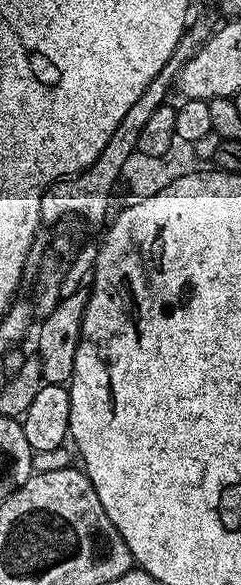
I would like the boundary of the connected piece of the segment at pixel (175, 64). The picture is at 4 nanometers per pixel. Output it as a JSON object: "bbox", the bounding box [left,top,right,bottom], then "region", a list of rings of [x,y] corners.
{"bbox":[42,25,207,227],"region":[[[190,25],[186,29],[185,35],[182,36],[175,48],[175,52],[171,52],[171,60],[167,60],[167,64],[163,64],[159,76],[155,76],[155,80],[151,80],[151,84],[147,84],[143,96],[139,96],[139,100],[135,100],[135,104],[131,104],[127,116],[123,116],[123,120],[116,123],[115,132],[111,132],[111,140],[107,140],[103,152],[99,152],[99,156],[86,170],[62,181],[52,183],[42,193],[42,223],[54,224],[65,216],[78,215],[84,223],[93,227],[99,225],[101,221],[104,223],[110,217],[109,197],[112,196],[113,190],[115,194],[115,187],[120,183],[123,164],[126,162],[127,156],[137,153],[139,132],[143,132],[143,127],[147,125],[149,117],[155,113],[155,108],[166,105],[168,98],[165,97],[169,94],[169,86],[171,90],[171,87],[176,83],[177,73],[181,71],[183,64],[187,64],[187,60],[191,60],[191,56],[195,56],[195,52],[203,45],[206,37],[207,30],[201,26]]]}

